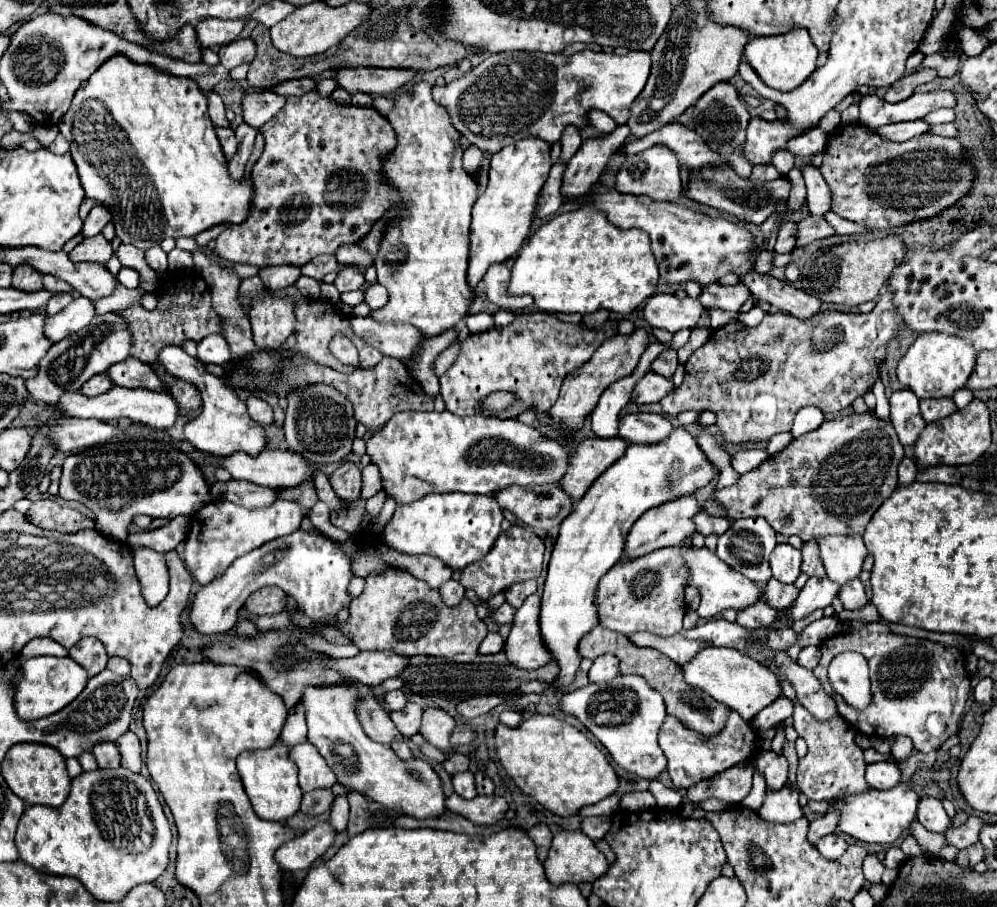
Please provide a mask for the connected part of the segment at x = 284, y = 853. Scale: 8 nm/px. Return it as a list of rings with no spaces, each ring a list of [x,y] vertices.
[[[324,821],[306,831],[302,837],[296,841],[284,843],[276,851],[276,861],[284,871],[298,871],[298,869],[308,869],[318,857],[322,857],[328,847],[334,843],[336,829]]]

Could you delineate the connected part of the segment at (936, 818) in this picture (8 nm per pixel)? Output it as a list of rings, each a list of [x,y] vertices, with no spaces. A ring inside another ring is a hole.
[[[920,797],[918,801],[918,811],[916,811],[916,819],[928,829],[928,831],[936,831],[936,833],[942,833],[948,825],[950,825],[950,819],[942,807],[942,801],[940,799],[934,799],[934,797]]]

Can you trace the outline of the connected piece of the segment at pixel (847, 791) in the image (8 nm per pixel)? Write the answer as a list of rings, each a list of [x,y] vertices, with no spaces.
[[[792,685],[784,687],[784,695],[794,701],[794,715],[792,715],[794,729],[808,745],[808,755],[800,759],[798,765],[796,787],[800,789],[800,793],[804,793],[812,801],[834,801],[844,795],[858,795],[872,789],[862,775],[864,759],[862,759],[862,749],[854,743],[856,729],[840,715],[836,715],[830,721],[818,721],[812,713],[808,713],[800,705]]]

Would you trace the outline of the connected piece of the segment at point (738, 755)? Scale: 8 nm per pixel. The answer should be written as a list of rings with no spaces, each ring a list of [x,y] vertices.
[[[736,711],[730,713],[730,719],[728,719],[724,731],[716,739],[704,739],[704,735],[696,735],[696,731],[680,725],[672,717],[666,717],[660,727],[658,745],[662,747],[662,751],[668,759],[666,771],[670,773],[672,783],[682,789],[688,789],[704,779],[712,779],[714,775],[726,771],[728,767],[748,761],[752,755],[756,755],[760,751],[760,741],[758,741],[756,731],[752,729],[750,723],[744,723],[744,719],[740,719],[740,715],[736,715]]]

